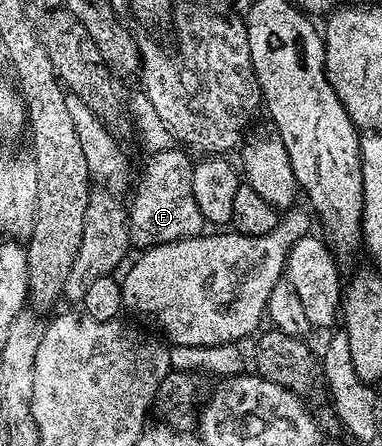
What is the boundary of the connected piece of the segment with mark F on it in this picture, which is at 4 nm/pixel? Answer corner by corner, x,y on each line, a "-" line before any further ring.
173,145
165,151
151,152
144,167
144,176
136,187
136,196
128,212
128,237
133,248
147,249
163,243
173,243
179,239
191,239
203,232
206,220
194,201
192,188
192,168
194,159
187,155
187,150

